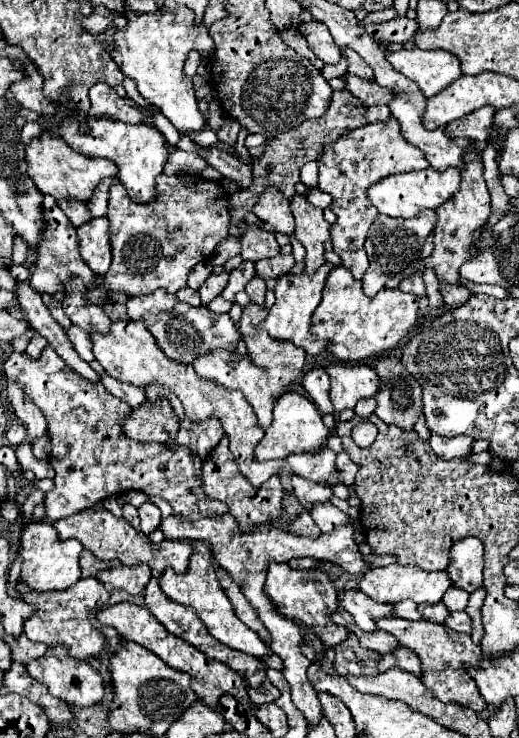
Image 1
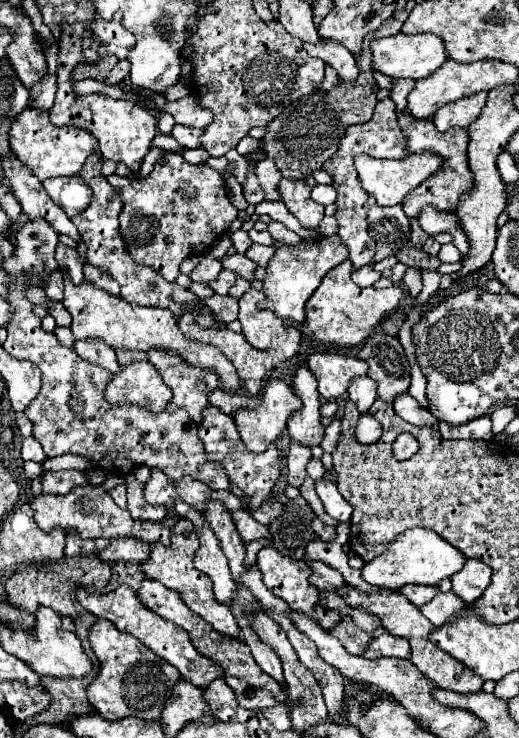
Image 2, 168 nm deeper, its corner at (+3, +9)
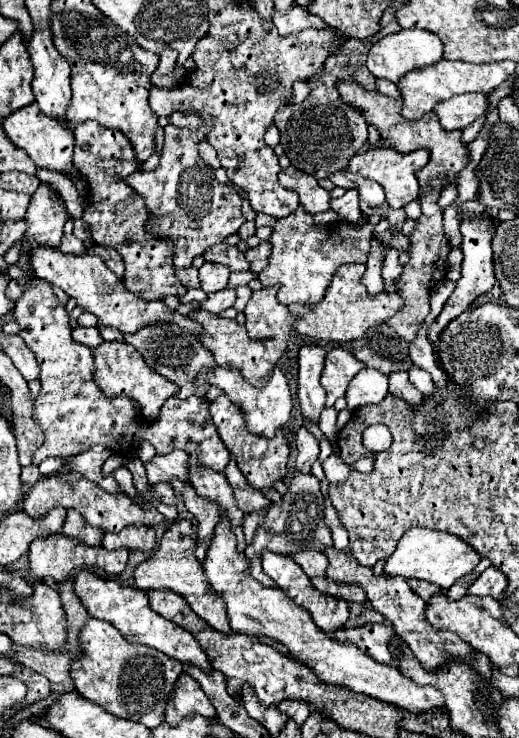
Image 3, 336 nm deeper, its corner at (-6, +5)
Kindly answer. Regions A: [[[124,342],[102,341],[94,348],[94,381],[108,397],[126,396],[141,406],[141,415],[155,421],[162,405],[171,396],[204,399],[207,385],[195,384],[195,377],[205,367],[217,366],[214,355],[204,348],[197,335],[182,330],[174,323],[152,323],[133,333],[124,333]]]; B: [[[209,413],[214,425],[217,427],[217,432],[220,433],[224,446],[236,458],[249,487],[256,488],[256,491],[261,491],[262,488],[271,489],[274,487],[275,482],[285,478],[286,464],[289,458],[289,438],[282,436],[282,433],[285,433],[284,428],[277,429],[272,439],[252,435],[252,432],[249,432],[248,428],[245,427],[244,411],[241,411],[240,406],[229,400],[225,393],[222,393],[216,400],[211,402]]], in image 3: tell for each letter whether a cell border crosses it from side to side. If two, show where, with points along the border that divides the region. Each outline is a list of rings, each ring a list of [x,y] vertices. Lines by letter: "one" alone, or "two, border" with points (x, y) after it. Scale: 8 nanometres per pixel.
A: two, border (124, 342), (129, 343), (148, 366), (173, 381), (177, 387), (176, 394)
B: one

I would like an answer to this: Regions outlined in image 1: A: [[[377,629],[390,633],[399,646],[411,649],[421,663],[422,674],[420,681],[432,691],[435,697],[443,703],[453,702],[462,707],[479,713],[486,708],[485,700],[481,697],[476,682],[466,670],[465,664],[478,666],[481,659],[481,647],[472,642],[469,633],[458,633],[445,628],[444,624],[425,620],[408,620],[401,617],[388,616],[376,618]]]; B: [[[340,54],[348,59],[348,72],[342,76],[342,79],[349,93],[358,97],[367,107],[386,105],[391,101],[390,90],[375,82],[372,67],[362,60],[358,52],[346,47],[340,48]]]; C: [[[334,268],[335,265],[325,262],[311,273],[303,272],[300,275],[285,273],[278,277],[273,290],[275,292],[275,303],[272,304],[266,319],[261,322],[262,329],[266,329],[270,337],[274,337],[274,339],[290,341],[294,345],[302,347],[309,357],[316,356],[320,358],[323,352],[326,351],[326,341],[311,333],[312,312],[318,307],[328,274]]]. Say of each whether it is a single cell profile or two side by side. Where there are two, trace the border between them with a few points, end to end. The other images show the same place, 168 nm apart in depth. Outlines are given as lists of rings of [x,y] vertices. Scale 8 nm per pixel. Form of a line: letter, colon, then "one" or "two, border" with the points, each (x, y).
A: one
B: two, border (347, 72), (360, 77), (373, 80)
C: one

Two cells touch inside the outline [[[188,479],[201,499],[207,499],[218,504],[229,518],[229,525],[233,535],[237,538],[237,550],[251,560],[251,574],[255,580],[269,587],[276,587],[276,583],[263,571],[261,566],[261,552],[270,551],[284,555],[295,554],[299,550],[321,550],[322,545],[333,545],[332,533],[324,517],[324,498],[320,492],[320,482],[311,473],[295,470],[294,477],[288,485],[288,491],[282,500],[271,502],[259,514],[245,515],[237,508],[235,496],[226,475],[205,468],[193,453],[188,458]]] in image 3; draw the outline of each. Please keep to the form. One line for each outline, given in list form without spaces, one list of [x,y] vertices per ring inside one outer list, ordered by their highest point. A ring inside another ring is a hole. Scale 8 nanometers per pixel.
[[[193,453],[188,458],[188,479],[201,499],[207,499],[218,504],[229,518],[229,525],[233,535],[237,538],[237,550],[244,553],[246,550],[243,531],[243,516],[240,508],[237,508],[235,496],[226,475],[223,472],[215,472],[205,468]]]
[[[295,470],[294,477],[288,485],[288,491],[282,500],[271,502],[259,514],[243,516],[243,531],[246,550],[243,554],[251,560],[251,574],[255,580],[269,587],[276,583],[263,571],[261,552],[270,551],[284,555],[295,554],[299,550],[321,550],[322,545],[333,545],[332,533],[324,517],[324,498],[320,492],[320,482],[311,473]]]

